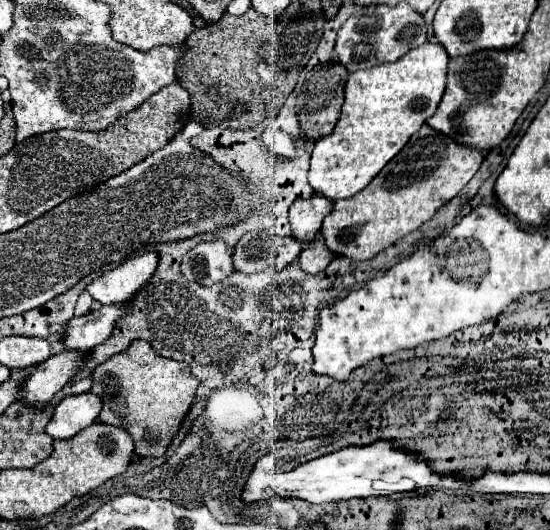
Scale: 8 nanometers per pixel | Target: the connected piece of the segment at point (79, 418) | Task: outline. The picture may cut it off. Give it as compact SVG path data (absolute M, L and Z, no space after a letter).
M94 393L66 396L55 407L45 431L53 439L70 439L92 425L102 409L102 399Z

